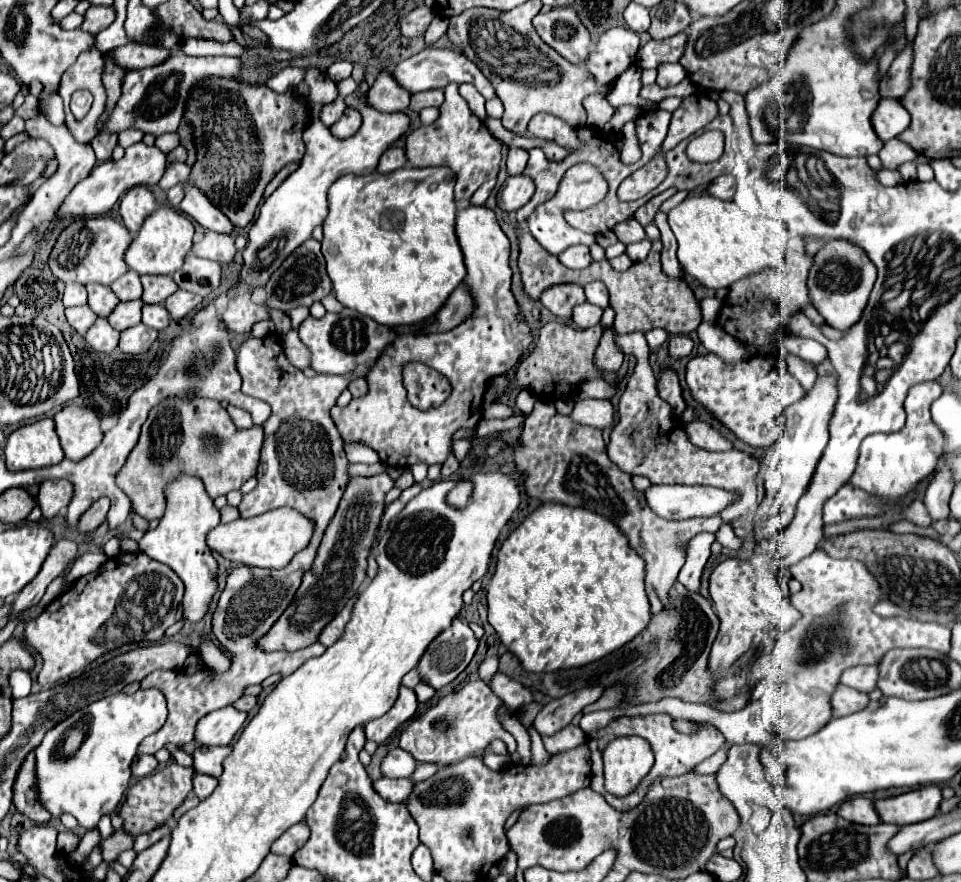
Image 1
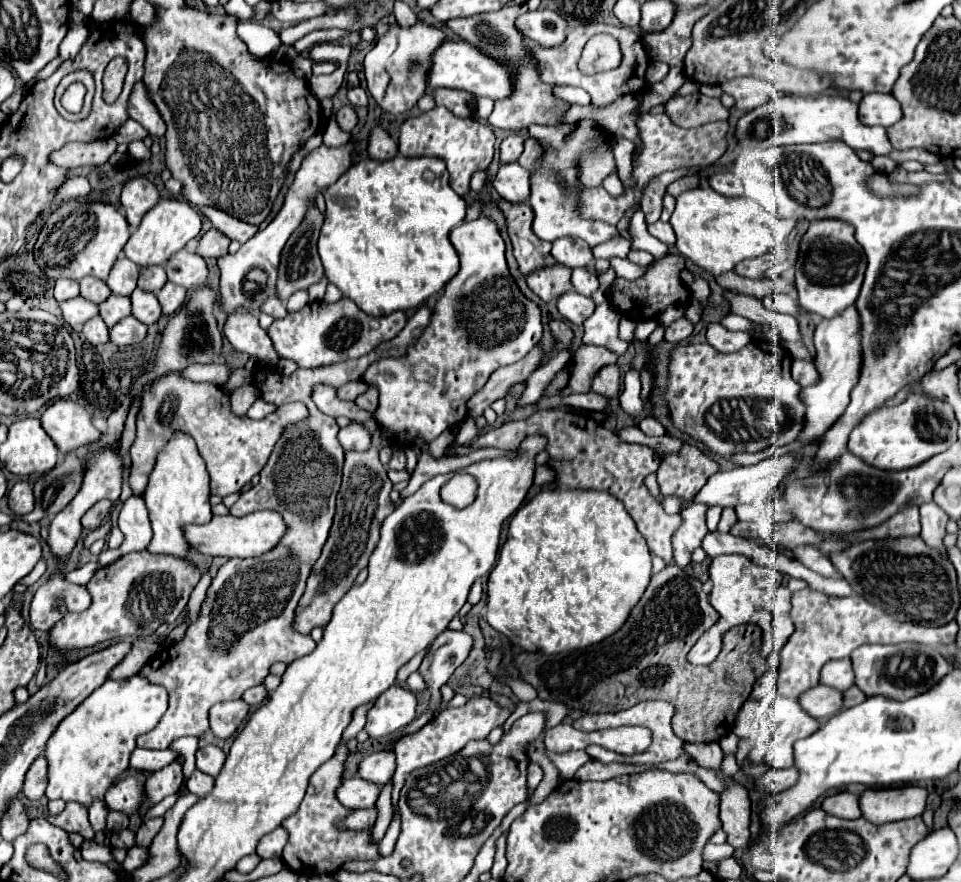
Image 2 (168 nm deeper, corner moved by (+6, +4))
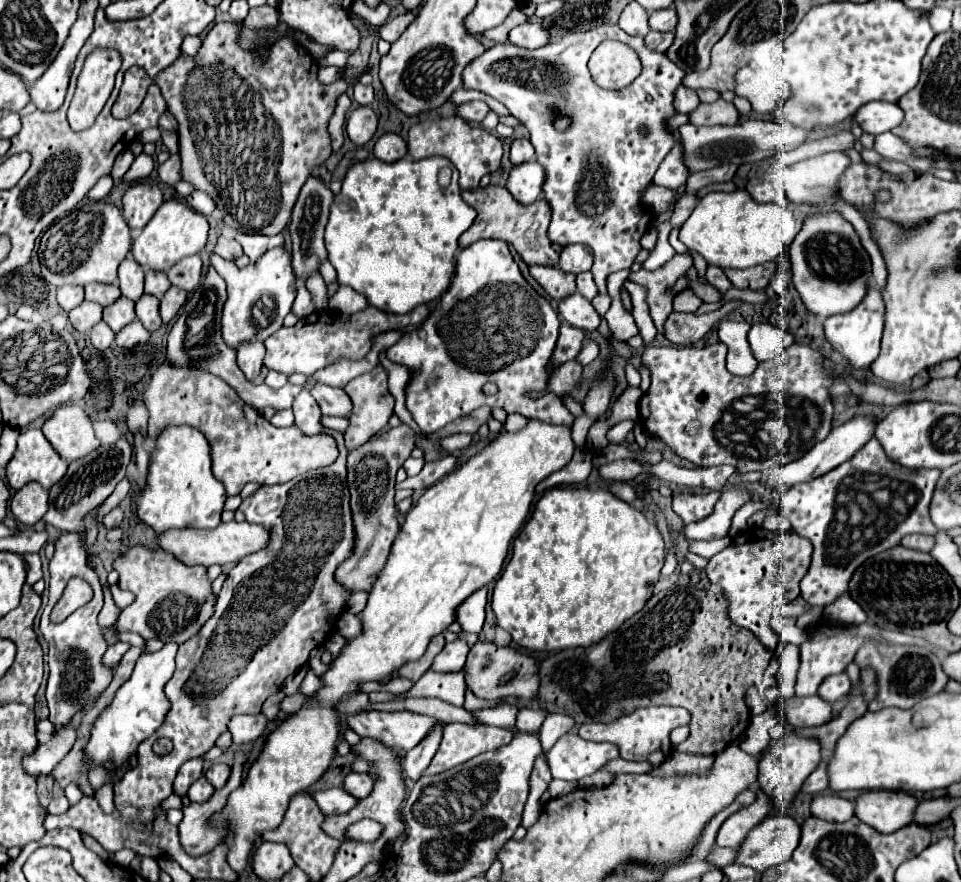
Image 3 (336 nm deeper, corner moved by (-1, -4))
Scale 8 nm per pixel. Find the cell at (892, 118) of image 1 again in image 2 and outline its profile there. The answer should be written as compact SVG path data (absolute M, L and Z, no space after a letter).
M866 94L860 100L860 122L866 126L892 126L902 118L900 102L892 94Z

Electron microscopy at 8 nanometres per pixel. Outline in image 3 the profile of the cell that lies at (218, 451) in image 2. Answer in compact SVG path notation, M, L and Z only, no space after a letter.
M163 362L157 372L153 374L151 382L145 388L145 404L149 408L149 430L147 434L151 438L161 432L161 428L169 424L187 424L193 426L201 432L205 432L211 454L213 454L213 474L225 484L227 496L235 496L241 492L241 488L247 482L257 482L257 484L285 484L293 480L299 474L305 474L315 468L325 468L335 462L337 458L337 446L335 440L327 434L317 434L317 436L303 436L301 430L293 424L289 428L275 428L269 420L265 420L255 408L247 406L225 380L209 374L207 370L193 368L193 366L175 366L169 362Z

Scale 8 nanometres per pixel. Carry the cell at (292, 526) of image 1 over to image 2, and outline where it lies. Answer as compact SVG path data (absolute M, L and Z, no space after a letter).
M260 510L242 518L234 518L232 514L214 516L206 526L186 526L184 532L190 546L202 554L224 558L256 558L280 544L282 536L286 534L286 522L276 510Z

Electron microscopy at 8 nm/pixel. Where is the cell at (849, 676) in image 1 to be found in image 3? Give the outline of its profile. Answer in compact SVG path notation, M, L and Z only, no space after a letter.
M841 672L841 674L827 676L817 694L819 694L823 700L827 700L827 702L835 702L835 700L847 696L849 692L851 692L851 682L849 682L847 674Z

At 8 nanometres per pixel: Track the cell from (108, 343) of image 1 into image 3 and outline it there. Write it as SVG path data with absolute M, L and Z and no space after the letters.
M99 322L93 326L91 330L91 344L97 348L97 350L107 350L115 340L115 332L105 324L105 322Z

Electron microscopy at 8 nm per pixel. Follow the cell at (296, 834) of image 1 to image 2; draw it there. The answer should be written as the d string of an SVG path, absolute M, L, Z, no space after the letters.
M280 826L280 828L276 828L276 830L270 832L270 834L266 834L266 836L260 840L260 844L258 844L258 848L256 848L256 854L258 854L260 858L280 858L286 842L288 842L288 830Z

